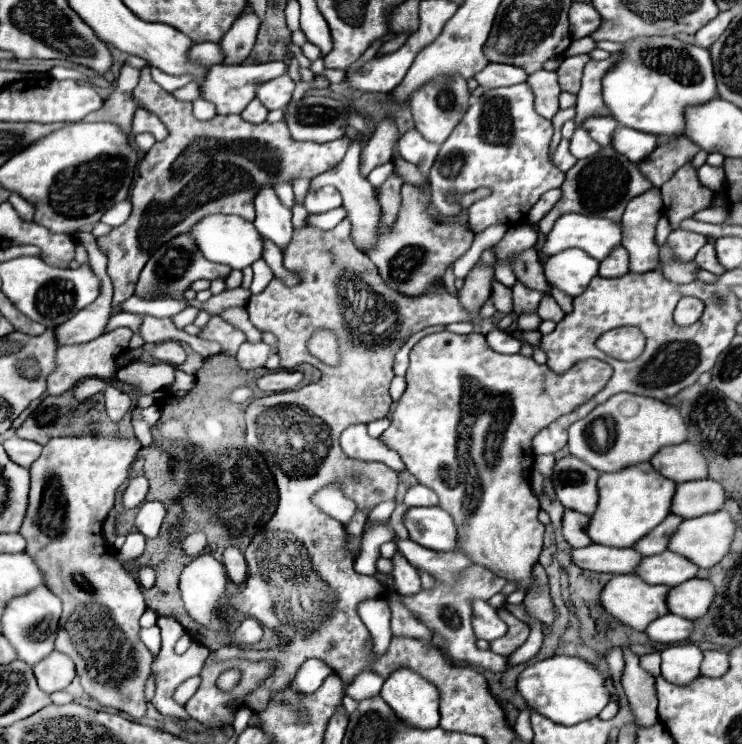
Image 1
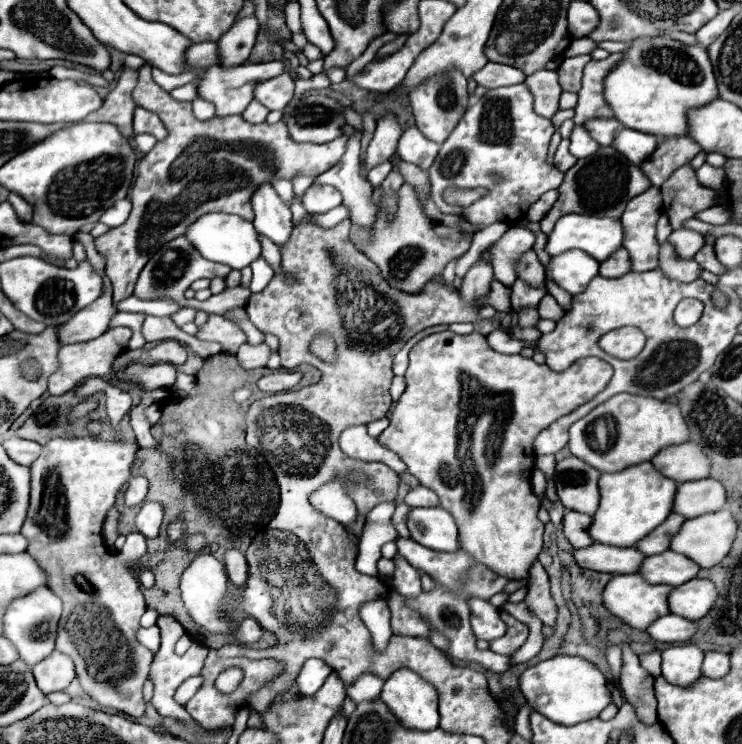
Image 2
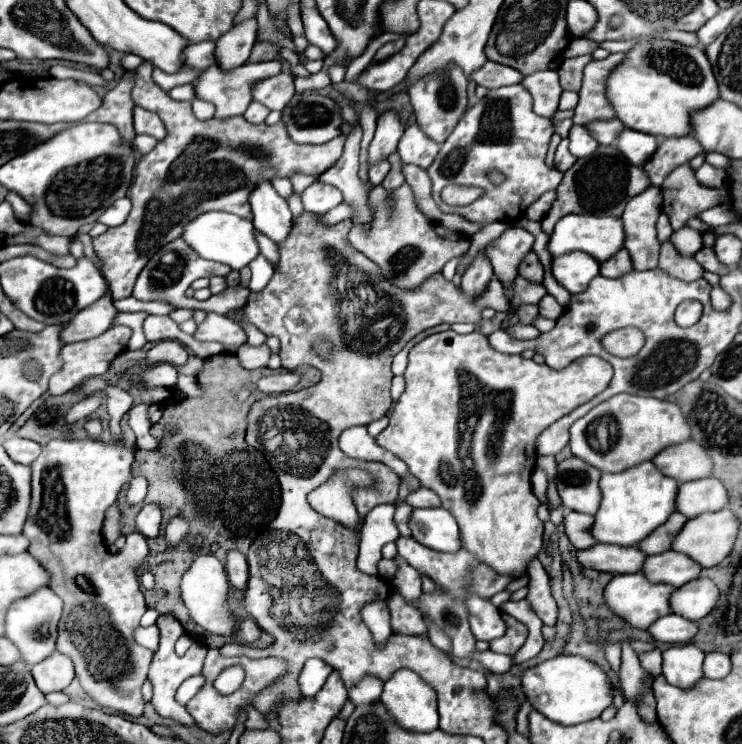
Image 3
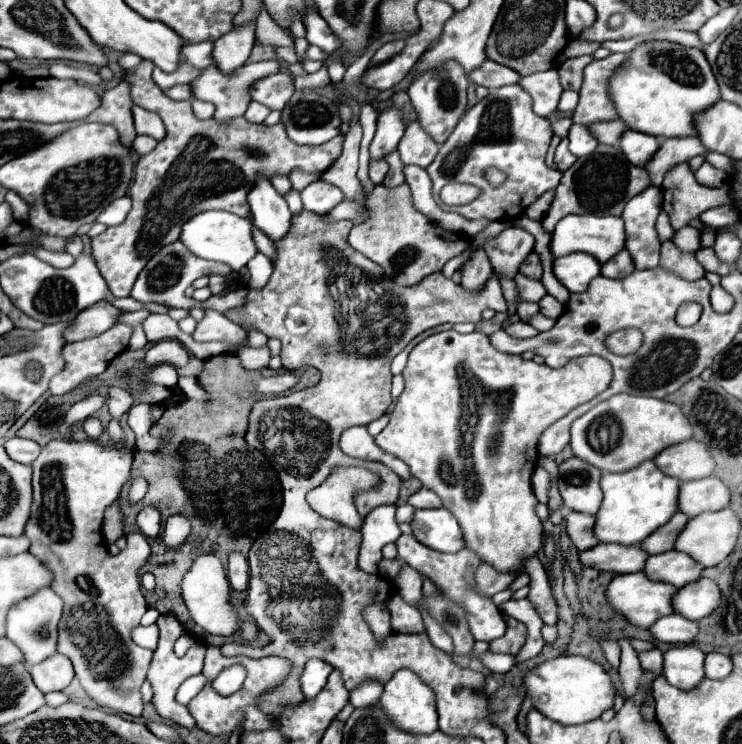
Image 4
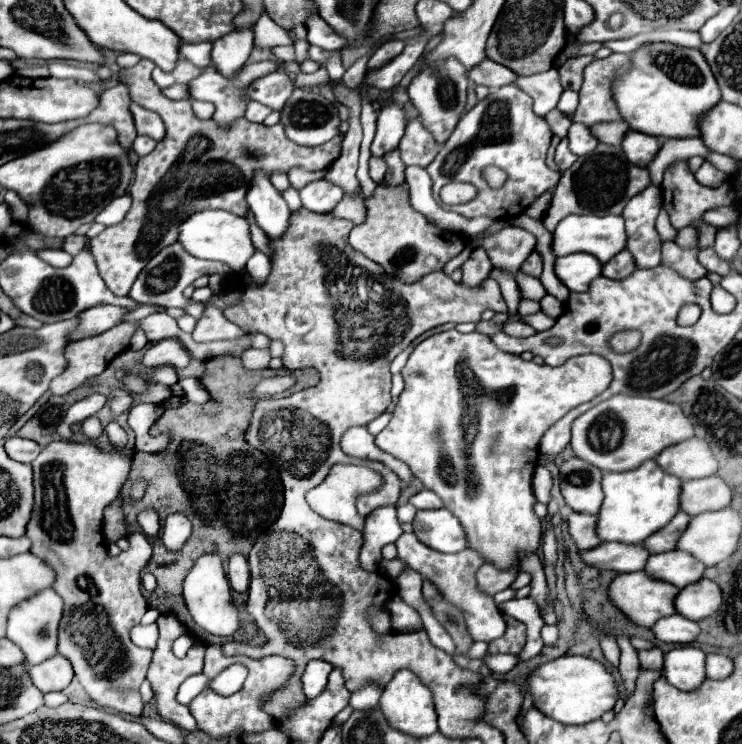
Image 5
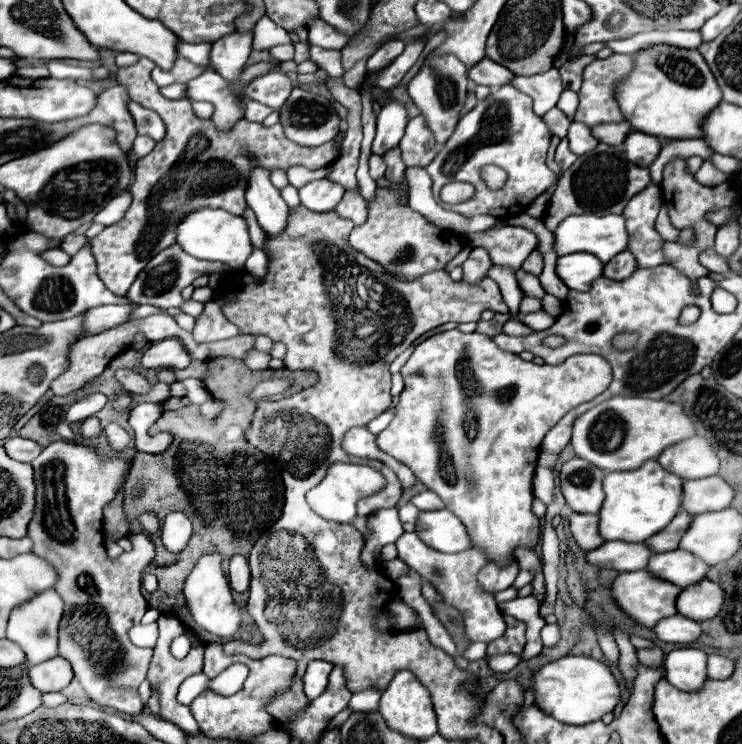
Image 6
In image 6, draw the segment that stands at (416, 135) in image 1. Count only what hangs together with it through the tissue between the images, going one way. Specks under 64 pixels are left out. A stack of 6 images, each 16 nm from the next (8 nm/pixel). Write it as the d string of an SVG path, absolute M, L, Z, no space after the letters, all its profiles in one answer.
M416 116L408 122L400 140L402 160L406 166L426 166L436 156L436 144L430 128L424 126L424 116Z

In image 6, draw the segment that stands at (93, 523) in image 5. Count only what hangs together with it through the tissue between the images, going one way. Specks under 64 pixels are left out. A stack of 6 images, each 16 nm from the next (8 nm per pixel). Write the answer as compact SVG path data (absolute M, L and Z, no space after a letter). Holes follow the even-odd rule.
M52 442L42 450L42 454L32 462L36 472L36 512L28 528L28 536L34 542L34 554L50 560L58 572L60 580L56 592L66 602L66 612L60 622L60 656L66 658L74 670L76 680L82 684L84 692L98 706L108 706L124 714L136 714L142 710L142 700L138 696L138 686L146 678L150 664L150 650L142 652L128 640L128 630L138 624L148 608L142 596L142 572L154 562L155 544L143 533L134 534L130 541L132 549L119 558L110 560L104 550L102 534L102 508L116 495L120 478L124 476L124 466L118 460L100 460L100 456L89 447L75 442ZM90 604L100 608L102 614L90 614Z

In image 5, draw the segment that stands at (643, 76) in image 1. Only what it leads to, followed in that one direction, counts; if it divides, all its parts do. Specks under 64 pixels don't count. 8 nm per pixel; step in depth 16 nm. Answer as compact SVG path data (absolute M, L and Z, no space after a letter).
M648 44L638 48L632 54L630 72L614 80L612 90L620 114L630 128L658 138L700 136L700 118L722 98L718 82L714 80L702 52L698 48L682 48L674 44Z

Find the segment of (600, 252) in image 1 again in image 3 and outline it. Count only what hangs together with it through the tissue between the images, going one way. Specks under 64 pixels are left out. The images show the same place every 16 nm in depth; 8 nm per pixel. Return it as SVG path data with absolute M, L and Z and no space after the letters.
M572 214L572 216L560 218L548 242L548 250L552 256L562 256L572 250L582 250L582 252L588 252L590 256L596 256L596 260L600 262L606 262L608 258L612 258L620 248L624 248L622 218L592 216L592 214Z

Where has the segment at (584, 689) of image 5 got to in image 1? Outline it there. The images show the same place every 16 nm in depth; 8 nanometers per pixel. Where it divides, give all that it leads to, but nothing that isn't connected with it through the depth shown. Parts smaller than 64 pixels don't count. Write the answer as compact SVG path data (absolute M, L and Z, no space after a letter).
M552 656L528 666L518 678L518 692L532 710L564 726L596 718L610 702L610 692L604 686L602 672L590 662L574 656Z

